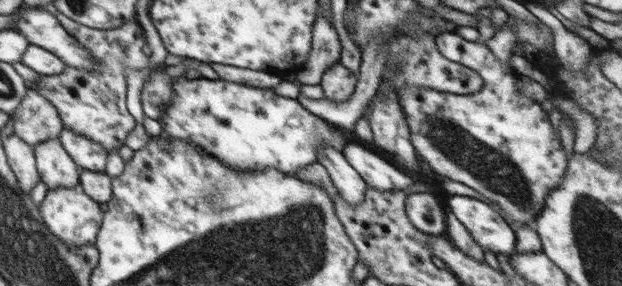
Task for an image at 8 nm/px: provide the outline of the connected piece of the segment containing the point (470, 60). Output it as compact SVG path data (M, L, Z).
M454 32L439 33L435 36L435 44L443 58L476 70L483 78L483 87L470 95L438 92L426 87L406 87L406 90L402 90L398 98L413 147L437 174L466 184L498 204L514 220L510 225L533 222L542 212L548 193L561 183L568 164L561 141L548 118L549 113L542 109L540 103L524 97L518 91L518 74L512 67L507 68L502 64L487 44L465 40Z

